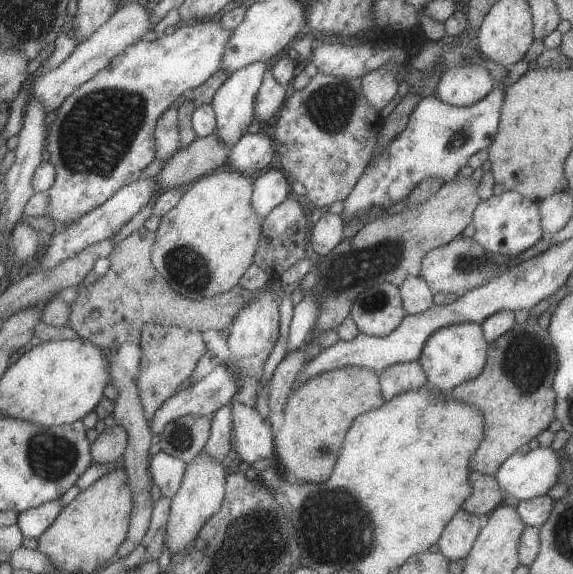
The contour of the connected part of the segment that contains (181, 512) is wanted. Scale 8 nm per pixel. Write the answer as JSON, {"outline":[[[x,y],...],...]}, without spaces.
{"outline":[[[198,453],[188,464],[181,485],[171,498],[163,544],[170,557],[180,555],[196,538],[202,525],[218,512],[224,498],[225,477],[221,463]]]}

